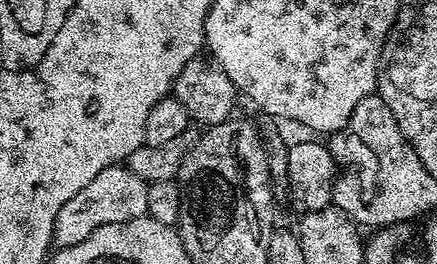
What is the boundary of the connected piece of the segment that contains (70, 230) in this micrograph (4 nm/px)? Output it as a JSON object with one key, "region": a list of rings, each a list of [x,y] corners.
{"region":[[[127,166],[106,168],[69,200],[63,207],[59,221],[55,223],[54,243],[59,248],[68,248],[77,242],[85,242],[93,230],[101,226],[109,226],[113,222],[129,222],[133,218],[147,215],[147,207],[151,198],[149,184],[133,174]]]}

